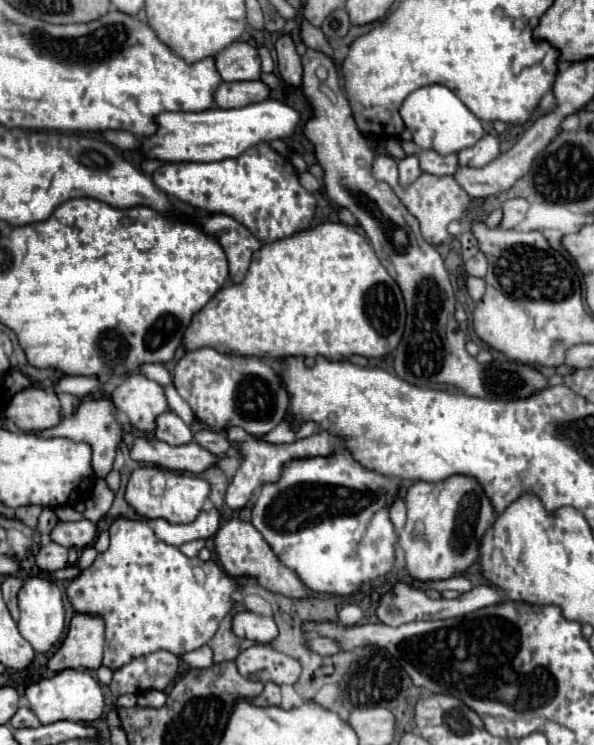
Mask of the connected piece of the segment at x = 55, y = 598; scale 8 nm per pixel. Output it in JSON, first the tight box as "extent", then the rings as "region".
{"extent":[18,576,64,652],"region":[[[28,576],[22,588],[18,590],[18,608],[20,608],[20,620],[18,620],[20,634],[30,642],[30,646],[36,652],[48,652],[64,632],[64,604],[58,586],[48,578]]]}

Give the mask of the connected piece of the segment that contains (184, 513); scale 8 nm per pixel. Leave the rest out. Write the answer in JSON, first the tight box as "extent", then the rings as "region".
{"extent":[126,466,210,524],"region":[[[142,466],[138,470],[132,472],[130,482],[126,486],[126,500],[130,506],[134,506],[134,510],[140,516],[146,518],[164,518],[164,520],[172,520],[172,524],[186,524],[186,522],[194,522],[196,516],[200,514],[206,498],[210,496],[210,484],[198,476],[192,474],[182,474],[182,472],[164,472],[166,478],[166,486],[162,490],[162,494],[154,494],[150,480],[158,474],[156,466]]]}

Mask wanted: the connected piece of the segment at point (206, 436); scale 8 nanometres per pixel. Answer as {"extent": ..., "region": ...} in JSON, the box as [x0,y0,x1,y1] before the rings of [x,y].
{"extent":[194,428,232,456],"region":[[[208,428],[198,430],[194,434],[194,442],[198,442],[202,448],[206,448],[208,452],[212,452],[214,456],[224,456],[224,452],[228,452],[228,448],[232,446],[228,438],[224,438],[222,432],[212,432]]]}

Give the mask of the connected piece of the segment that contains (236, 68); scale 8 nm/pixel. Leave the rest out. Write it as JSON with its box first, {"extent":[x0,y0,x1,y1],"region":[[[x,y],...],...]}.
{"extent":[216,42,260,82],"region":[[[232,42],[228,48],[216,54],[216,68],[224,82],[240,82],[240,80],[258,80],[260,56],[254,46],[248,42]]]}

